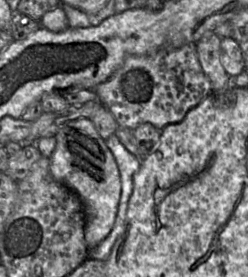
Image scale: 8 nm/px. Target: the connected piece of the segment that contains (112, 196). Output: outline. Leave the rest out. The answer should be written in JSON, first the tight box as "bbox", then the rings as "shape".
{"bbox":[50,118,121,249],"shape":[[[80,118],[64,124],[55,135],[56,147],[50,160],[50,173],[59,183],[72,189],[80,197],[86,211],[85,242],[89,249],[97,247],[110,233],[121,196],[121,179],[116,160],[96,130],[92,120]]]}

